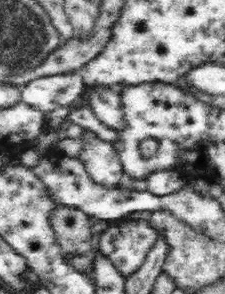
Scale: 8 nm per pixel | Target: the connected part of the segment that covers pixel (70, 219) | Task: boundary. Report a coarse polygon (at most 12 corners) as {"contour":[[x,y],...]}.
{"contour":[[59,207],[51,217],[67,256],[91,249],[86,212]]}

